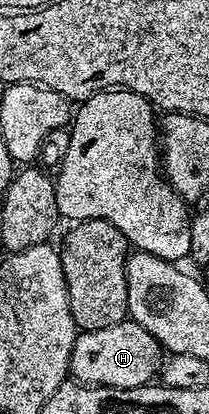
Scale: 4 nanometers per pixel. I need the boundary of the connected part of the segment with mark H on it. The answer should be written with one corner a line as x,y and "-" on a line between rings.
125,319
114,327
102,327
89,333
81,332
72,348
68,372
71,380
81,385
133,389
149,384
157,376
161,365
162,350
150,331
146,331
146,327
134,320

